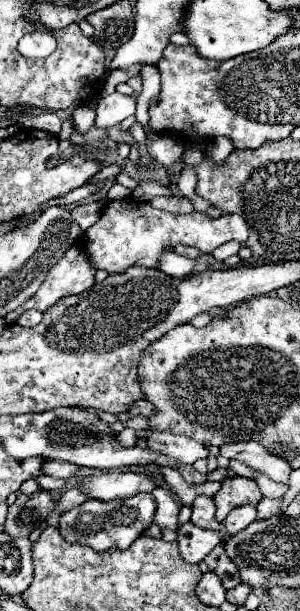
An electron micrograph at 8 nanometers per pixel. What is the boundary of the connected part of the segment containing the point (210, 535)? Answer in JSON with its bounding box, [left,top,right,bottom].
[177,521,223,563]

